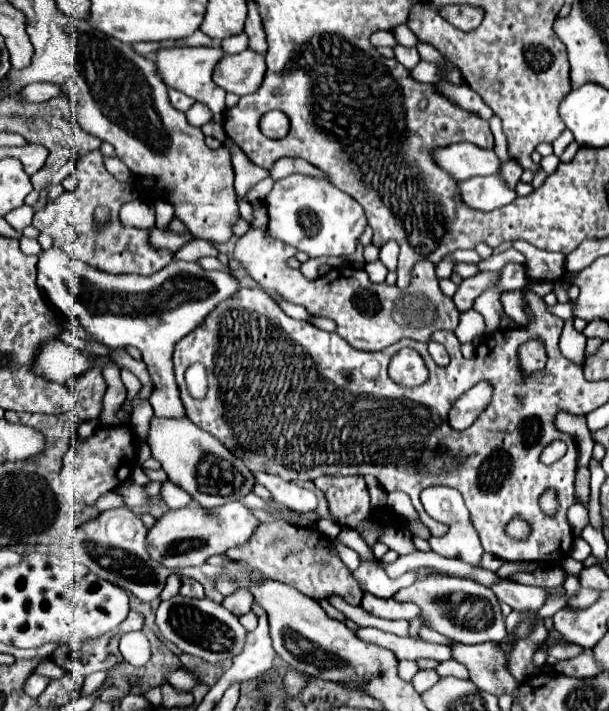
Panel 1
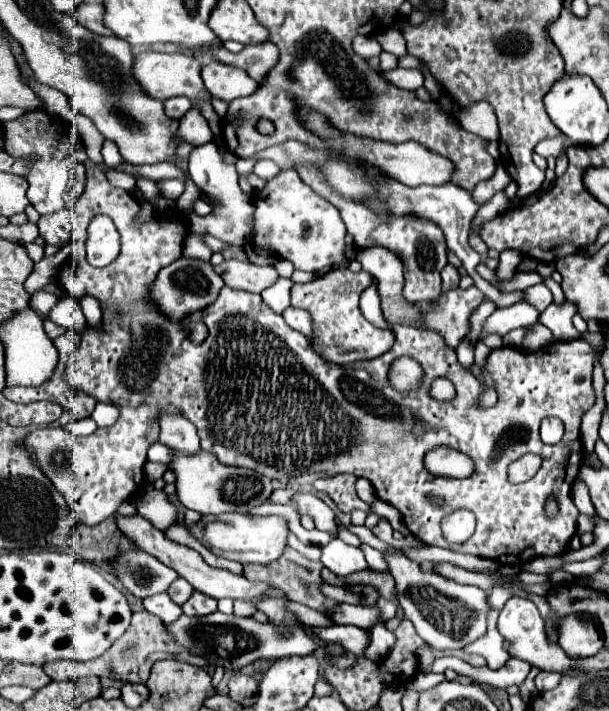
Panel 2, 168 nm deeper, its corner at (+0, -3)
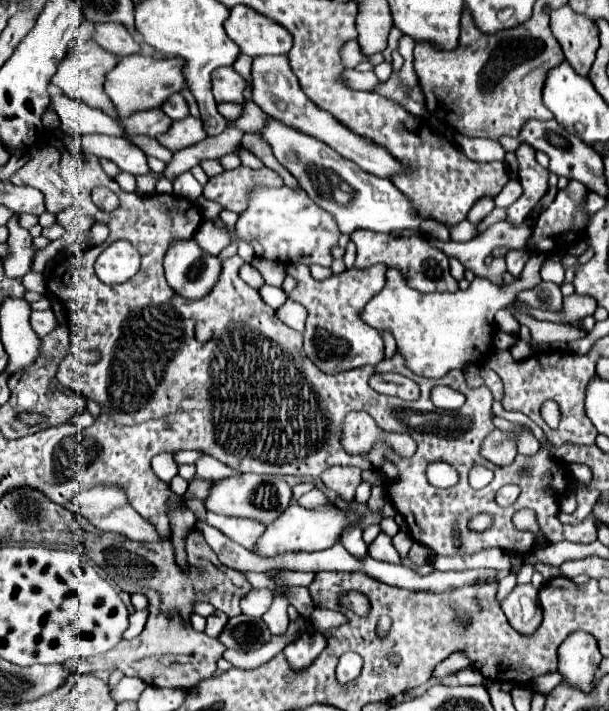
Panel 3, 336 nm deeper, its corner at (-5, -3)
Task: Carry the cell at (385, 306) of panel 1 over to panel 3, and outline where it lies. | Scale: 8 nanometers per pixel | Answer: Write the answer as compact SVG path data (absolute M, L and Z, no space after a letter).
M291 264L287 272L299 280L297 288L289 294L291 300L303 304L309 312L305 324L305 354L327 374L337 374L343 370L353 370L359 366L377 366L385 358L385 348L381 334L375 328L369 328L361 320L361 310L367 300L381 292L385 284L385 264L375 264L373 268L363 270L345 270L323 282L315 280L307 266Z

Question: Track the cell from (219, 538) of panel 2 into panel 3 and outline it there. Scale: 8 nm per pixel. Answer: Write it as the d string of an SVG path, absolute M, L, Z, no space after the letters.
M289 504L289 508L265 528L265 532L259 536L254 553L263 558L289 554L289 552L317 552L333 546L339 540L339 534L353 524L355 516L349 516L337 506L323 506L317 510L307 510L299 504Z

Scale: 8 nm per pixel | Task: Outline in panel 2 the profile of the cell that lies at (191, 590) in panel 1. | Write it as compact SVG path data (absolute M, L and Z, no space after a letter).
M194 592L192 598L182 606L184 608L184 614L186 616L206 616L206 614L212 614L218 610L218 604L214 598L208 598L200 592Z

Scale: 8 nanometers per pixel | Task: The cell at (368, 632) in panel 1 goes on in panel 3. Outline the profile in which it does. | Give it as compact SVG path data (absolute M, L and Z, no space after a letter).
M239 614L239 616L229 618L223 632L219 634L219 642L225 648L249 652L249 650L257 650L263 646L263 640L259 640L263 636L271 636L271 632L261 618Z

